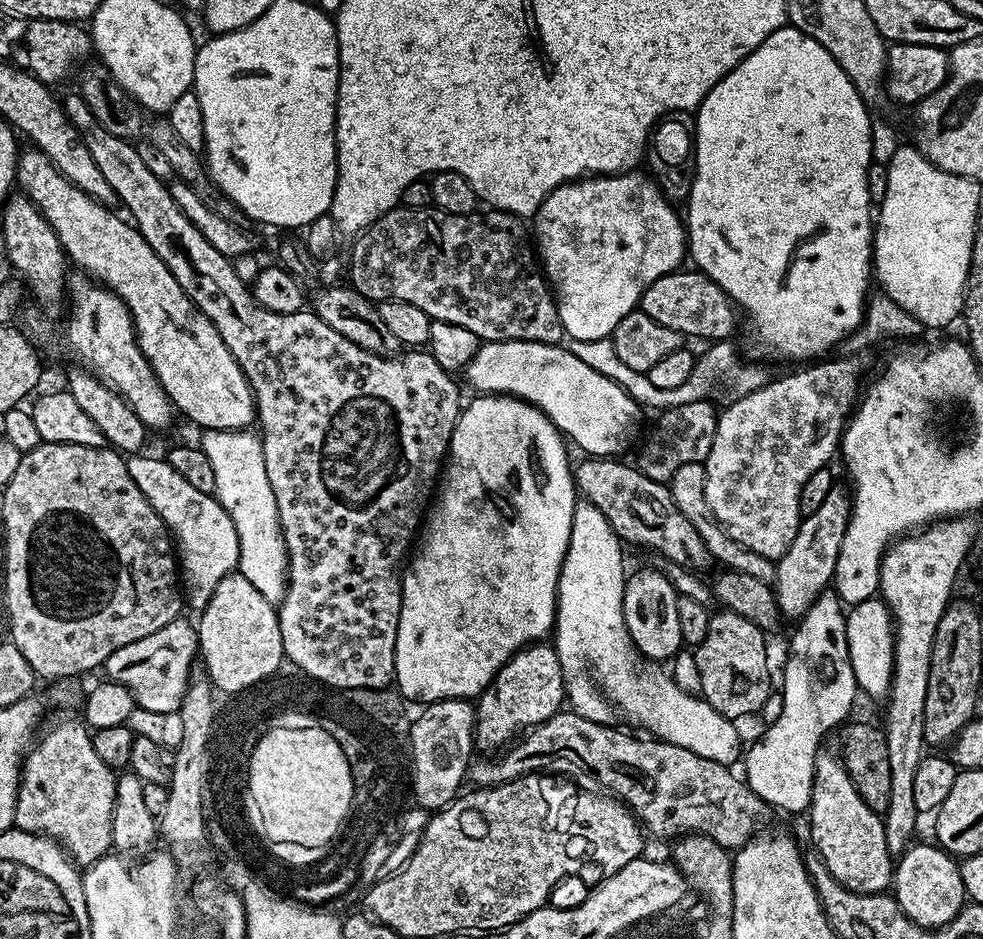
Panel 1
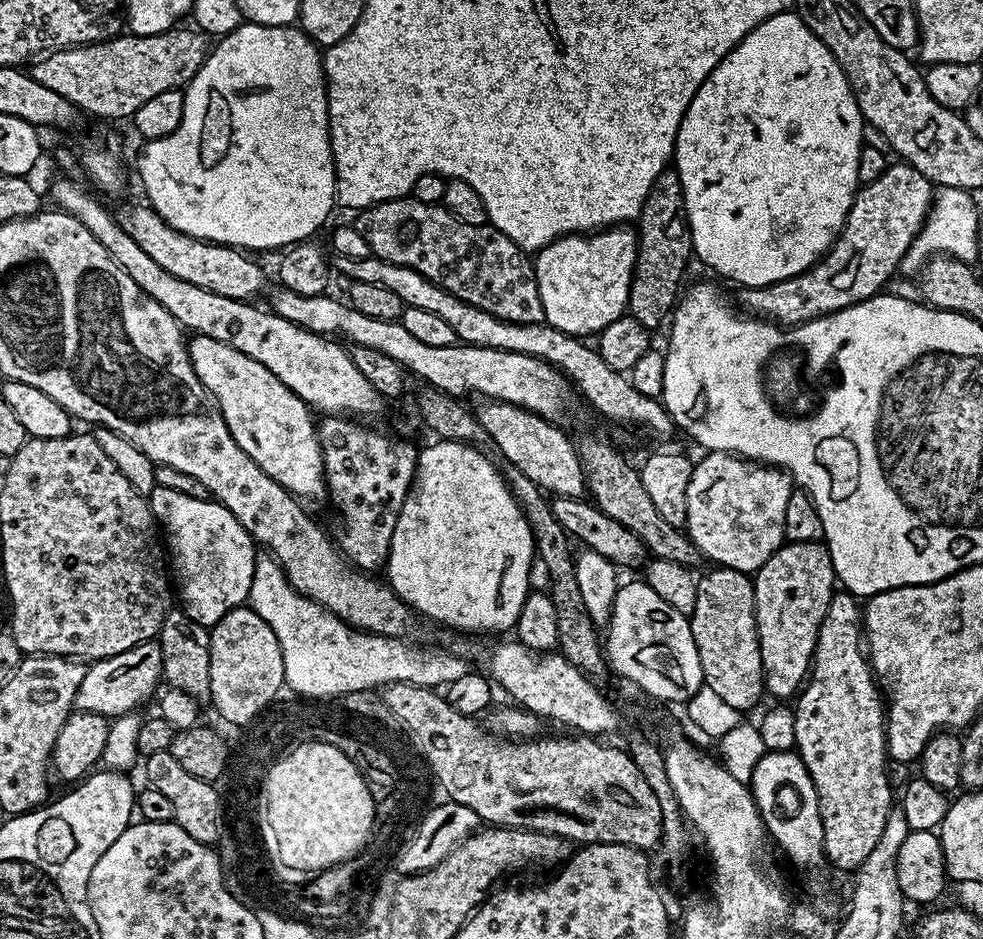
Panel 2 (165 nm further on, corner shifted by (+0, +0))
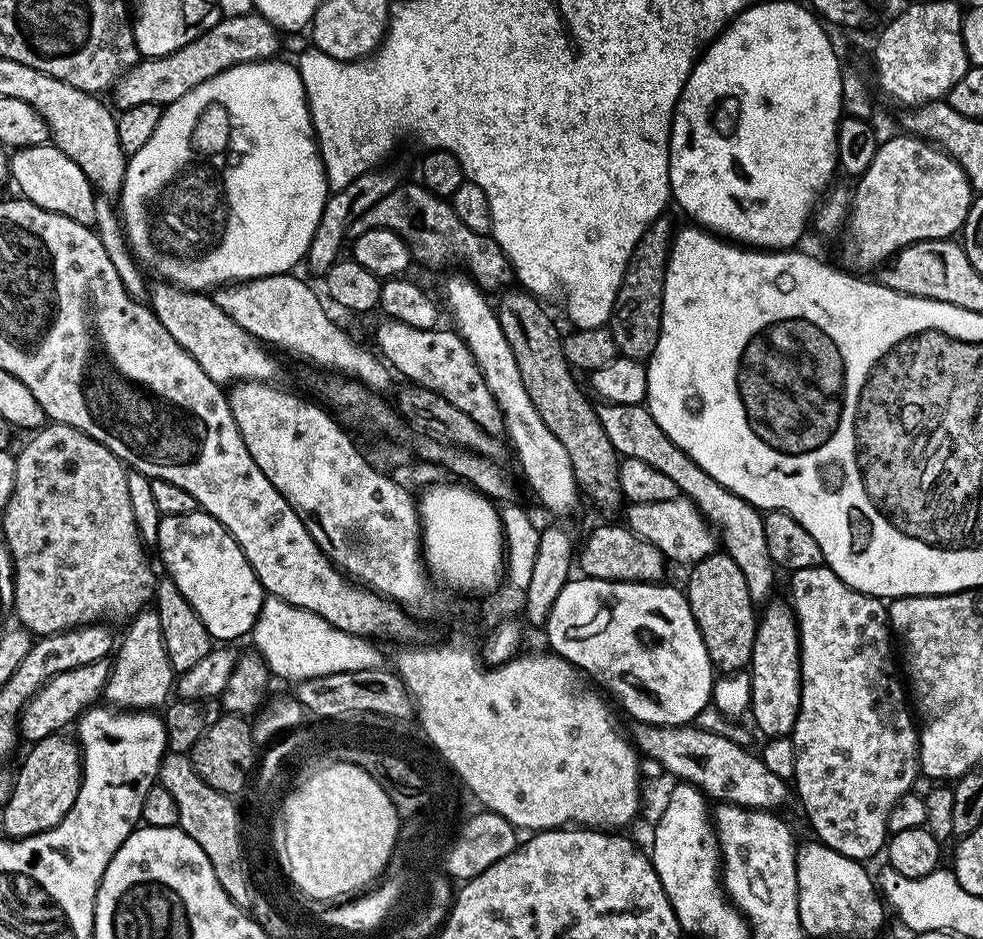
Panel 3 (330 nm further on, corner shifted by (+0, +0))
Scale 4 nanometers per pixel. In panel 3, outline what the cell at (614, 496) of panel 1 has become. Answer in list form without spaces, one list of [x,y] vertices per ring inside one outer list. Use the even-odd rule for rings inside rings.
[[[387,318],[381,321],[376,328],[375,351],[397,373],[400,371],[405,381],[421,384],[426,390],[434,390],[434,394],[442,394],[446,402],[458,406],[462,414],[474,418],[474,422],[492,436],[500,436],[504,432],[502,410],[496,404],[494,394],[490,394],[480,367],[459,332],[445,326],[419,328]]]

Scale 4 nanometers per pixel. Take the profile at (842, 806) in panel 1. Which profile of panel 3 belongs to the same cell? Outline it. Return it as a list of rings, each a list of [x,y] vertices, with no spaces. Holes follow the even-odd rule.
[[[827,566],[818,568],[807,568],[791,573],[792,581],[788,584],[788,592],[792,595],[790,607],[796,615],[796,625],[800,631],[800,713],[796,719],[796,725],[791,734],[792,745],[796,748],[796,774],[794,777],[794,792],[800,795],[800,804],[816,831],[815,839],[825,844],[830,850],[845,855],[854,861],[868,862],[871,856],[881,855],[886,841],[890,835],[888,830],[888,815],[898,802],[910,791],[912,784],[918,777],[918,765],[920,762],[920,737],[918,735],[918,724],[910,711],[910,700],[906,695],[905,685],[896,676],[891,676],[888,671],[892,668],[892,652],[894,656],[894,636],[890,631],[888,623],[888,609],[885,601],[879,596],[871,596],[865,592],[854,590],[834,570]]]

